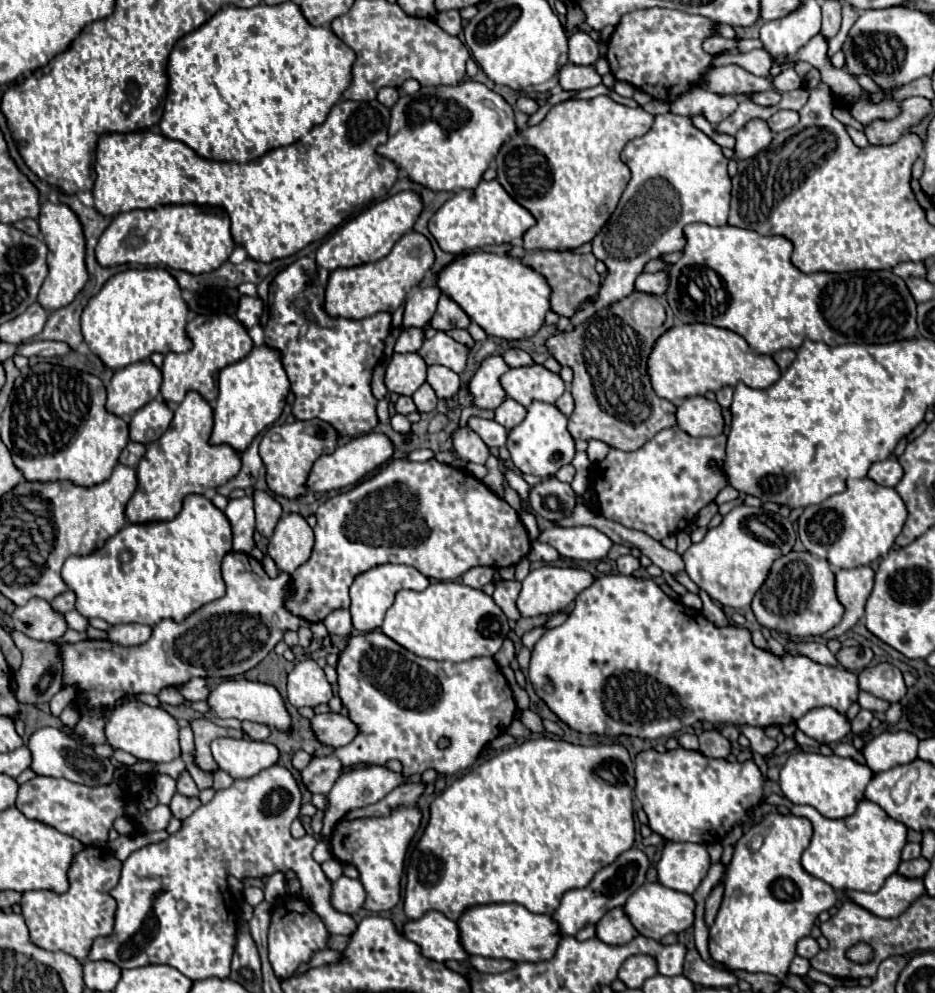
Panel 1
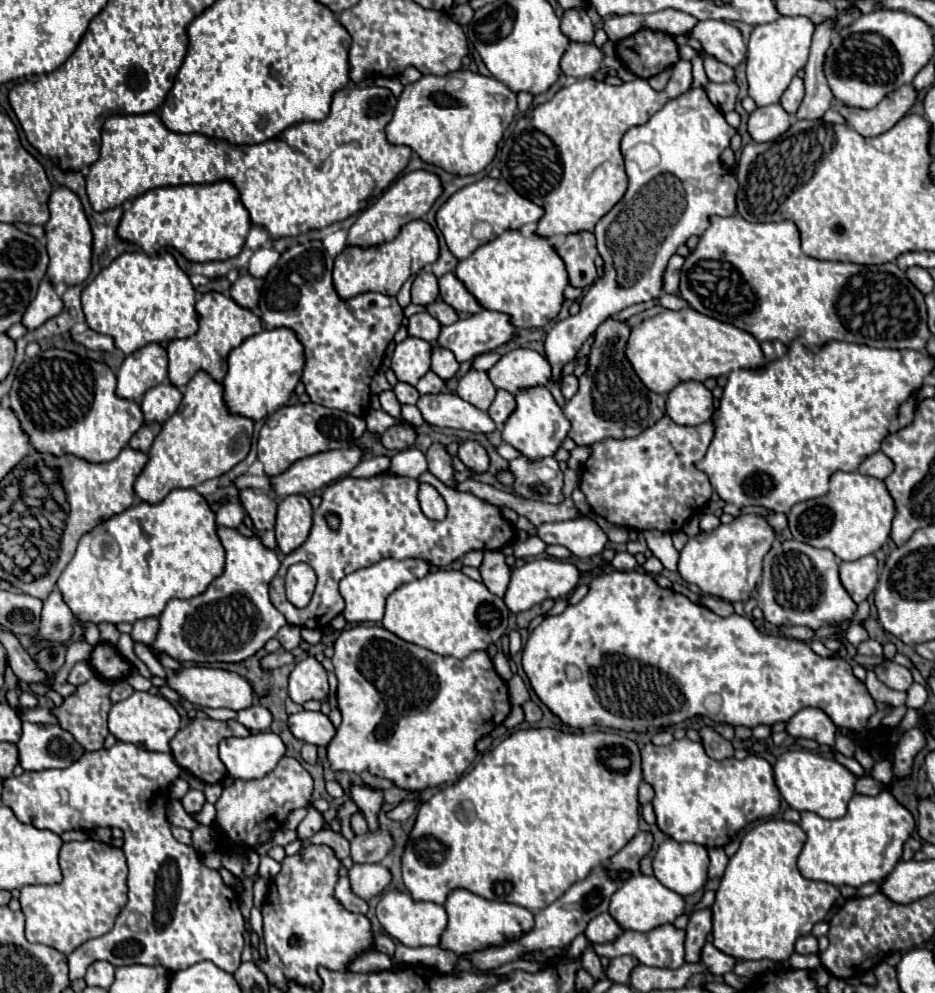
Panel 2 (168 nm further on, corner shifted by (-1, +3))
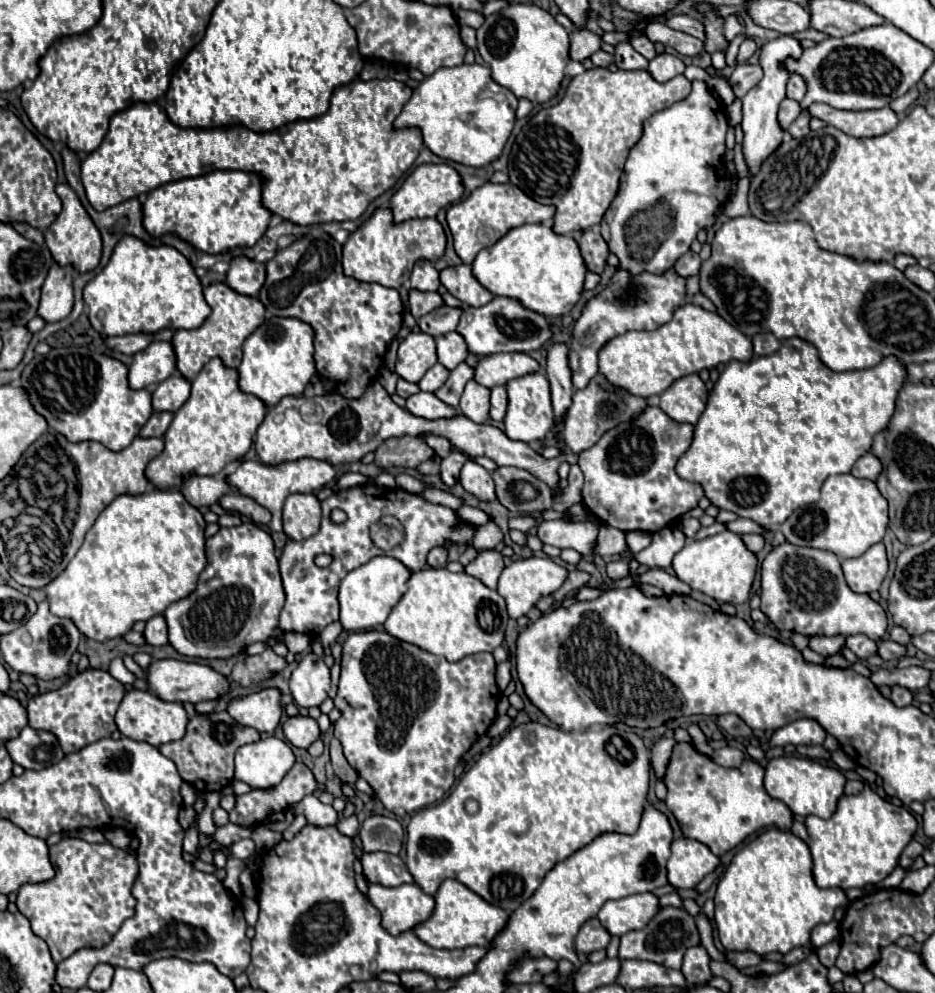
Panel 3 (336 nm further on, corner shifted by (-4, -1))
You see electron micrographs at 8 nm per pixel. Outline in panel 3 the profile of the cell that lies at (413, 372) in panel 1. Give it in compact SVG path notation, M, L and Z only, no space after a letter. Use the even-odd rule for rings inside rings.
M413 331L399 345L395 373L405 381L417 383L435 363L435 339L427 333Z

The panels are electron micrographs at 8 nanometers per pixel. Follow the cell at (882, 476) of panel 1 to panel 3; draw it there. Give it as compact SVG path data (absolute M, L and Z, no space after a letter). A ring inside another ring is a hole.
M867 453L863 455L851 469L851 475L855 477L861 477L861 479L871 479L871 481L877 481L879 473L881 473L881 465L879 465L879 459L873 455L873 453Z

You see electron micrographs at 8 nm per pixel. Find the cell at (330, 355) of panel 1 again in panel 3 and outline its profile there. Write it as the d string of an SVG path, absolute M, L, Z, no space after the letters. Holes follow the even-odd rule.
M329 235L319 239L295 239L289 247L279 249L267 263L267 281L259 293L259 301L275 317L295 317L313 327L317 373L333 383L333 393L347 399L361 397L367 385L379 377L383 367L381 353L385 357L387 347L399 333L403 321L403 303L397 289L345 277L341 269L341 245Z

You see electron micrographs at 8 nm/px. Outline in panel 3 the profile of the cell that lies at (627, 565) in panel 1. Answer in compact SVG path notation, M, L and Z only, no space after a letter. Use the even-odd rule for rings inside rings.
M623 559L611 561L611 563L607 563L607 573L611 579L623 579L629 575L629 563Z

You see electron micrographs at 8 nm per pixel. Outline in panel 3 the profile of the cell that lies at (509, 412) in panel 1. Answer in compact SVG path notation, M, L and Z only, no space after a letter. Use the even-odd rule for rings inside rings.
M493 387L491 389L491 419L493 421L503 421L505 411L507 411L507 389L505 387Z

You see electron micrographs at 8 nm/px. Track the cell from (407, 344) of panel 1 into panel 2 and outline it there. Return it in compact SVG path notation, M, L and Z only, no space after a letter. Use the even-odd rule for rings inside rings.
M422 311L422 313L416 313L410 317L410 323L408 323L408 335L412 337L420 337L424 341L436 341L438 335L440 335L440 321L436 317L432 317L430 313Z

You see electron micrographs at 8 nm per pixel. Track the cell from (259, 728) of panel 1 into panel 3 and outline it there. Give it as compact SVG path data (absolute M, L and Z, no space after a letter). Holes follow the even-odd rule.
M263 689L259 693L233 699L229 703L227 713L245 727L253 727L259 733L273 733L281 719L281 705L279 705L279 691L277 689Z

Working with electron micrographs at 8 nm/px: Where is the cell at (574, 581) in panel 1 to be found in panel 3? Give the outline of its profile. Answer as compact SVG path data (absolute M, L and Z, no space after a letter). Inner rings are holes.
M531 557L531 559L521 559L513 561L507 565L499 577L499 595L507 601L507 611L511 619L519 619L527 615L527 611L541 599L551 593L555 593L563 581L567 579L569 571L557 563L553 563L549 557Z

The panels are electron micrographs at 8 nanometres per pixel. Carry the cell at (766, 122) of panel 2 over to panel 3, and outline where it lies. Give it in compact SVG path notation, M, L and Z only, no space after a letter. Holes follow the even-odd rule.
M783 99L781 107L779 107L779 115L777 115L777 121L779 121L779 127L783 131L789 129L791 121L795 121L795 117L801 113L801 105L793 99Z

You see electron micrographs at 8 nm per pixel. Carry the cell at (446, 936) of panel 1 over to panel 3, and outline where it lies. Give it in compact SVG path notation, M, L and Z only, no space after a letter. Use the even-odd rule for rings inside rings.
M369 883L369 899L381 913L381 923L391 935L415 929L435 911L435 899L425 895L415 883L381 887Z

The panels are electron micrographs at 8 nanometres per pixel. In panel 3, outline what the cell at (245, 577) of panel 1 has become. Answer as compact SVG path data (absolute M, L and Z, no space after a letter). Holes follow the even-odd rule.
M243 523L239 527L221 527L217 535L207 539L205 547L209 565L201 573L197 589L189 597L171 603L163 617L169 629L169 643L175 647L177 653L201 659L229 659L241 655L251 643L267 641L277 631L279 613L285 603L285 591L279 575L273 539L265 529L257 527L255 523Z

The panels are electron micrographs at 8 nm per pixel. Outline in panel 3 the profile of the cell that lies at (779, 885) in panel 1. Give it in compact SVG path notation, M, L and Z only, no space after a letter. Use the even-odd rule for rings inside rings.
M767 829L755 841L735 853L725 869L715 893L715 925L719 941L727 951L753 951L761 957L769 953L789 953L793 947L809 945L811 929L819 923L829 923L837 907L843 907L847 897L843 889L821 889L811 877L811 851L803 839L791 831Z

